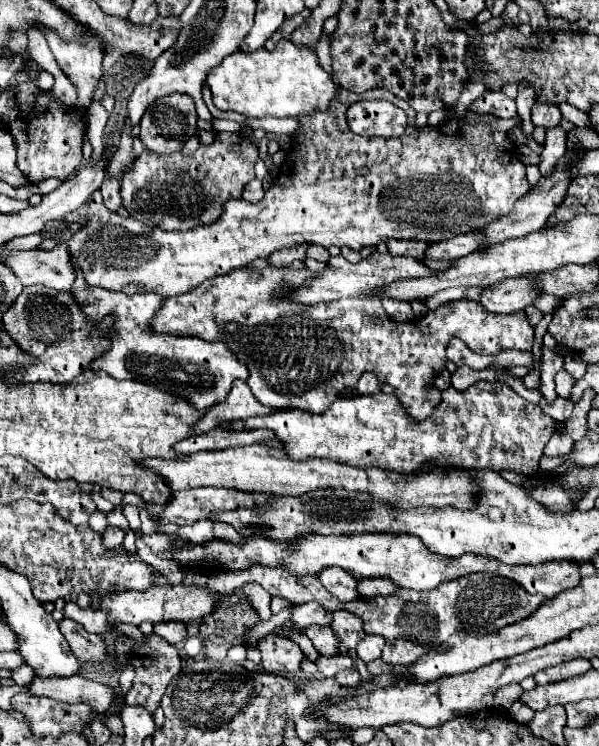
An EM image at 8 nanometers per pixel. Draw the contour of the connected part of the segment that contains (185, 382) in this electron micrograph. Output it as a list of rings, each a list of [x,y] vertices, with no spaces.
[[[82,277],[74,283],[72,295],[78,297],[78,305],[92,321],[100,321],[106,315],[116,317],[118,337],[114,337],[114,345],[90,365],[92,369],[102,369],[112,375],[116,381],[142,381],[146,385],[154,385],[162,391],[178,393],[192,401],[198,409],[212,407],[226,399],[232,383],[236,379],[246,381],[246,367],[222,345],[222,341],[202,341],[196,337],[178,337],[156,333],[150,329],[150,323],[156,311],[162,307],[166,297],[156,293],[134,293],[126,295],[122,291],[108,291],[96,285],[88,285]]]

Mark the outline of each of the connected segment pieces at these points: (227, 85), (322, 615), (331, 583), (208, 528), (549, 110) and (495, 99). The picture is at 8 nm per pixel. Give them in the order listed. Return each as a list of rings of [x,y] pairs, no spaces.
[[[280,39],[274,51],[232,53],[222,65],[210,69],[206,83],[220,111],[236,111],[246,117],[302,117],[314,111],[328,111],[340,91],[332,73],[322,69],[316,51],[312,47],[298,47],[290,39]]]
[[[314,601],[312,603],[304,603],[304,605],[296,605],[292,609],[290,621],[298,629],[306,629],[310,625],[322,625],[322,627],[326,627],[330,623],[326,611],[318,603],[314,603]]]
[[[324,569],[320,573],[320,583],[338,599],[338,601],[354,601],[358,597],[356,585],[358,581],[350,577],[344,569]]]
[[[206,519],[206,521],[200,521],[198,525],[192,525],[192,527],[180,527],[180,537],[186,539],[186,541],[192,541],[194,545],[200,545],[200,543],[206,543],[210,541],[214,535],[212,535],[212,521]]]
[[[536,101],[534,107],[532,107],[532,123],[538,125],[538,127],[556,127],[560,123],[562,115],[560,115],[560,109],[552,103],[540,103]]]
[[[486,91],[470,105],[470,109],[478,113],[494,113],[498,117],[508,119],[516,115],[516,101],[506,97],[502,91]]]

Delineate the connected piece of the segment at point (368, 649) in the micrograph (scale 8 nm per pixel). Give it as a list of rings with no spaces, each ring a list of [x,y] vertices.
[[[366,635],[366,639],[356,647],[356,653],[364,663],[370,663],[382,655],[382,647],[384,639],[380,635]]]

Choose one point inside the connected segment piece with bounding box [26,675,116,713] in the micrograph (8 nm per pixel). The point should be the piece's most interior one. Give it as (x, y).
(75, 689)

